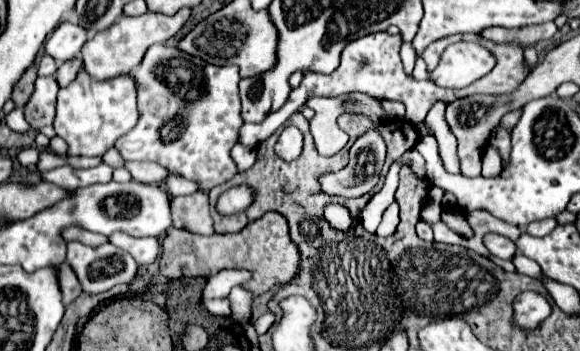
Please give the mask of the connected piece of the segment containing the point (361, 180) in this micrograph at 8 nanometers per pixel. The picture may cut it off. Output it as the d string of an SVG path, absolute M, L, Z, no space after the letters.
M368 131L350 149L348 167L332 175L326 173L318 177L320 191L344 199L366 195L378 183L384 157L386 157L386 145L382 137L376 131Z

